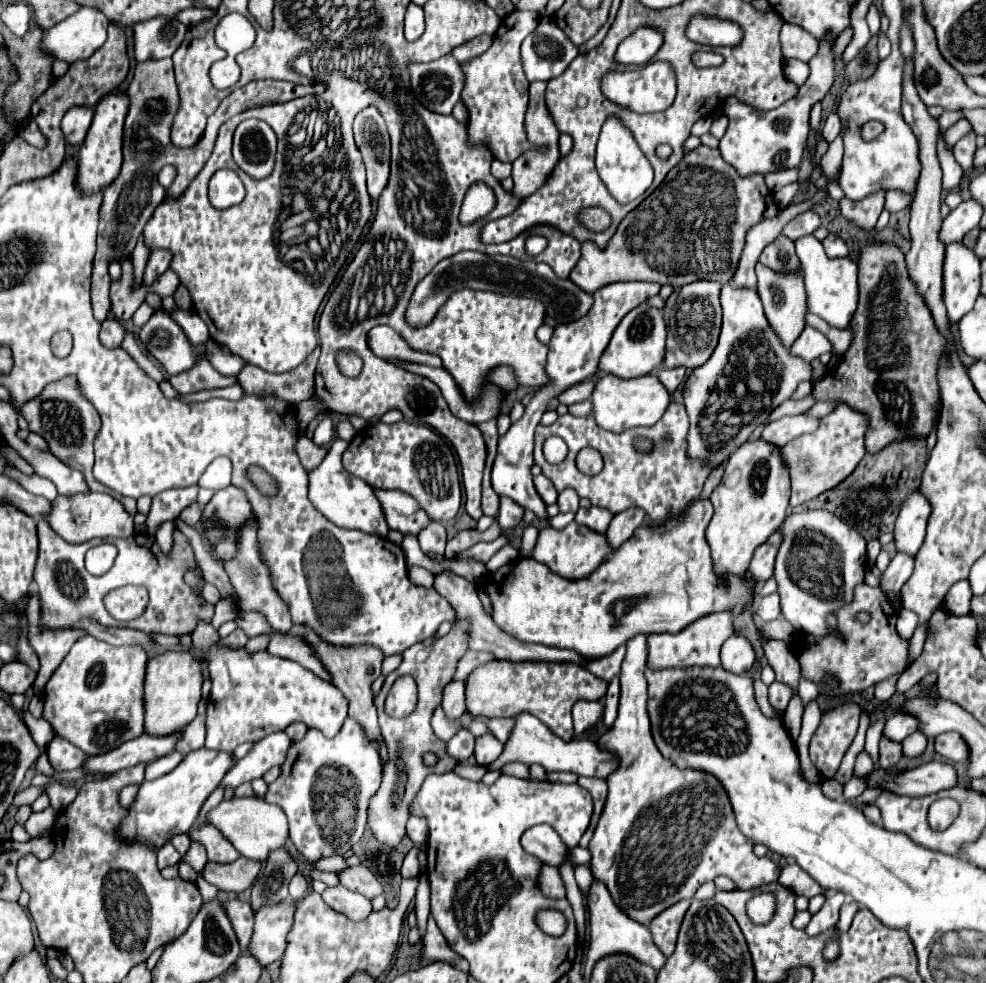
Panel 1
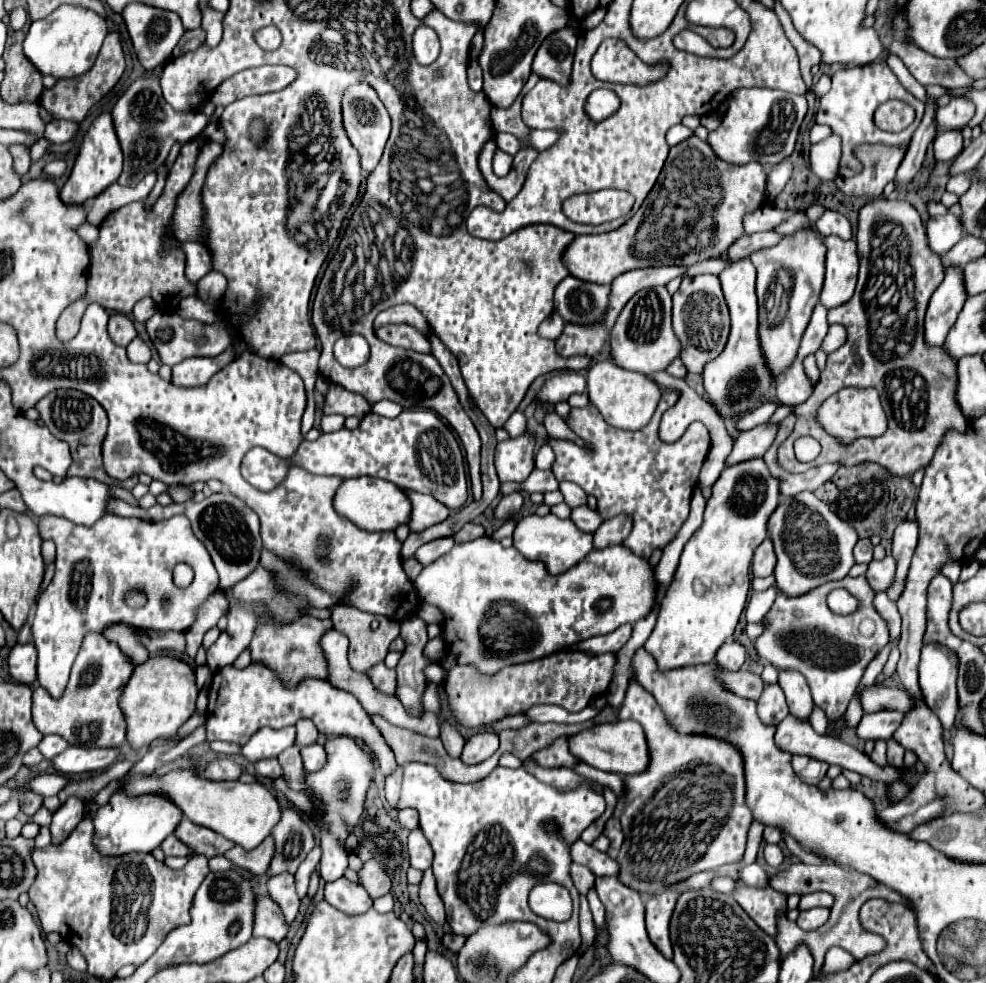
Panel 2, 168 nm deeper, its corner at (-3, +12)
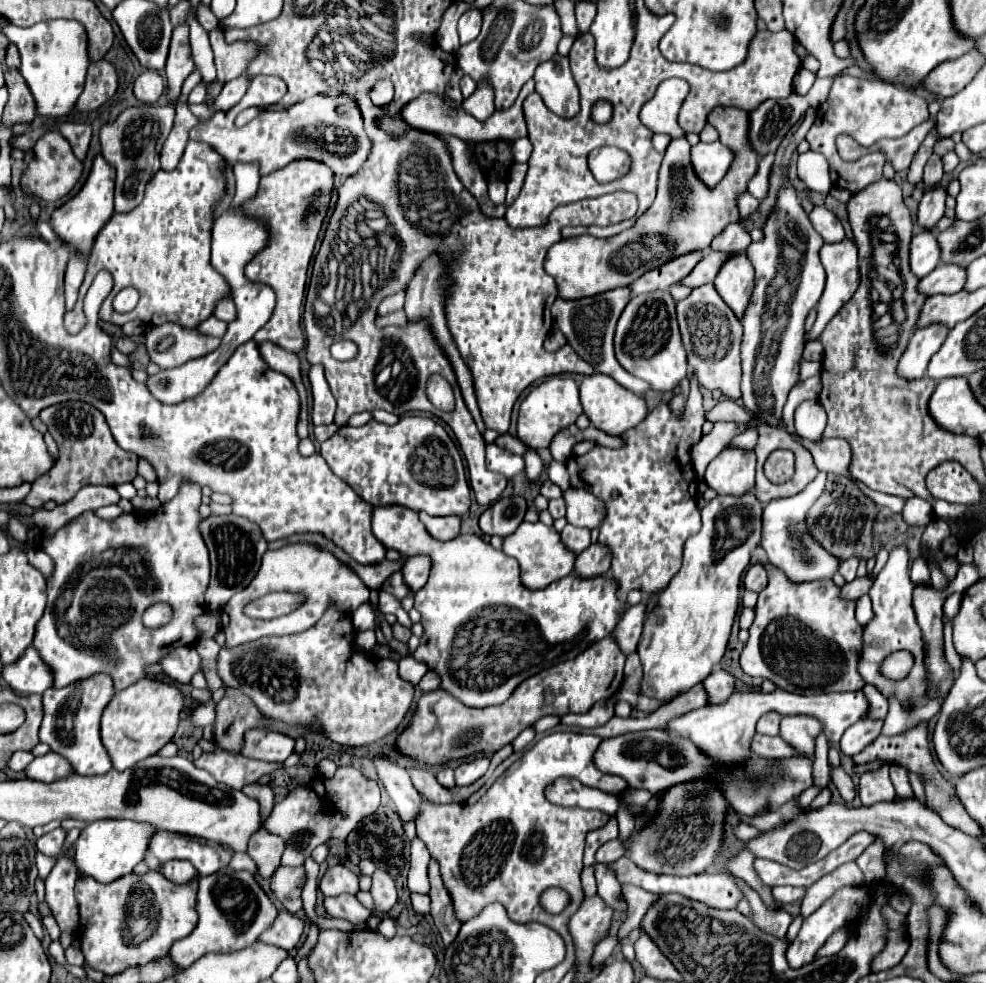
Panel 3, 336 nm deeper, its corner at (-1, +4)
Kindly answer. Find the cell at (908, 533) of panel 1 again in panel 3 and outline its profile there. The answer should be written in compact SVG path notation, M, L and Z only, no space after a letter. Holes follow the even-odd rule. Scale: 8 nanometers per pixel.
M895 546L889 554L889 560L885 568L879 572L875 578L875 584L869 590L871 602L873 602L873 620L865 626L863 634L863 650L861 650L861 662L859 662L859 674L867 684L877 686L883 696L895 694L899 702L903 700L915 700L923 702L925 700L925 668L923 668L923 640L921 640L921 630L915 620L915 612L911 606L911 594L913 594L913 582L909 578L909 550L907 546ZM897 650L909 650L913 654L913 668L903 680L891 680L881 672L881 666L885 658Z

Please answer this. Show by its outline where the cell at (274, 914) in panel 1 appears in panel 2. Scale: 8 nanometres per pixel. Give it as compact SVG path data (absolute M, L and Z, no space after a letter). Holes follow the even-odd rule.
M291 872L269 874L267 888L269 888L269 896L281 906L285 920L291 924L299 912L299 906L301 906L301 900L295 892L295 876Z

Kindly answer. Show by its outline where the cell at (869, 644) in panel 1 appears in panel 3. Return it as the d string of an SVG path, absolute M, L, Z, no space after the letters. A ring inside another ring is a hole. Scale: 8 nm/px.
M765 562L769 584L759 592L755 622L741 652L741 668L749 676L775 682L781 690L815 696L823 692L861 690L865 680L859 676L859 648L863 648L863 626L855 620L853 600L839 596L841 588L833 580L795 584Z

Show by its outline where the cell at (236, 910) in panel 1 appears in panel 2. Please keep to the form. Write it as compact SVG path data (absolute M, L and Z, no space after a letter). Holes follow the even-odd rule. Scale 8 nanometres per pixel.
M257 896L257 918L253 926L253 936L263 936L273 942L281 942L289 932L289 924L277 904L267 896Z

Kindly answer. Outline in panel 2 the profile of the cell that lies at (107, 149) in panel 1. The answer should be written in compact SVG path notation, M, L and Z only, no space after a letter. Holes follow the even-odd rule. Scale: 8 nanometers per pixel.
M103 112L99 118L95 118L95 122L91 124L89 132L83 138L73 172L61 190L61 200L65 204L89 202L91 198L99 196L107 186L117 182L117 178L121 174L121 166L123 166L123 154L121 154L121 146L117 144L117 136L113 132L113 120L111 120L109 112Z

